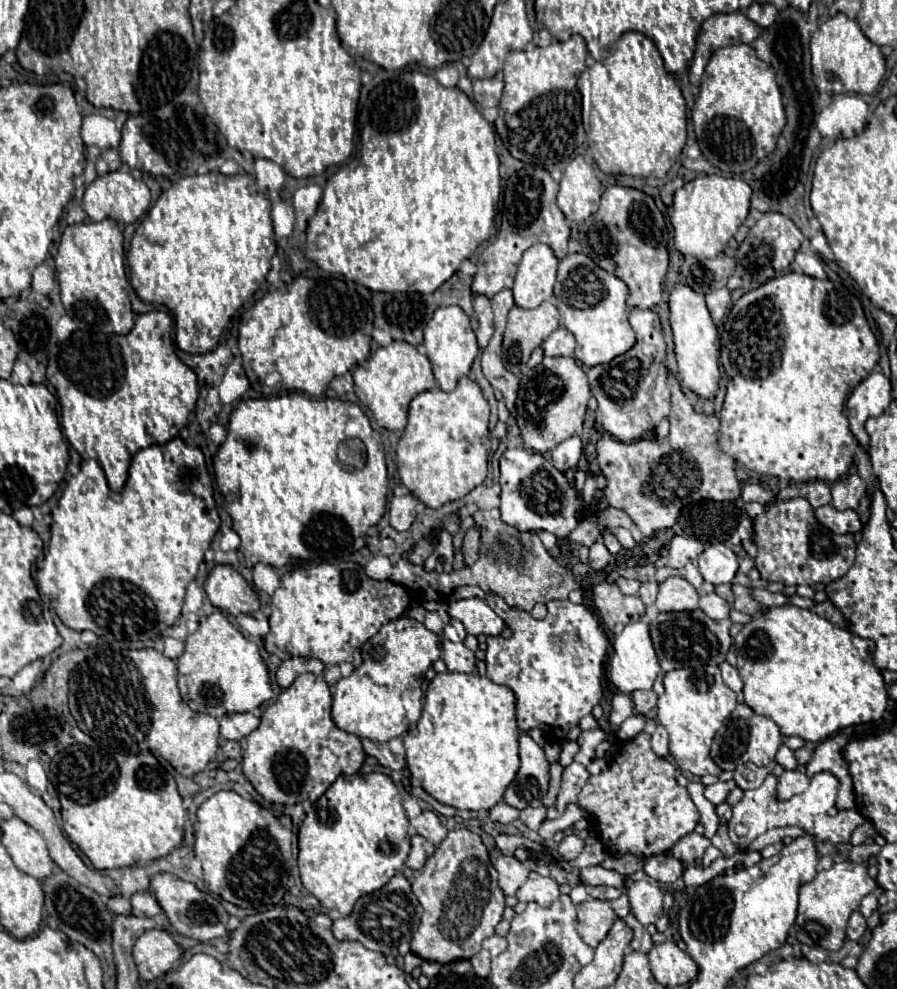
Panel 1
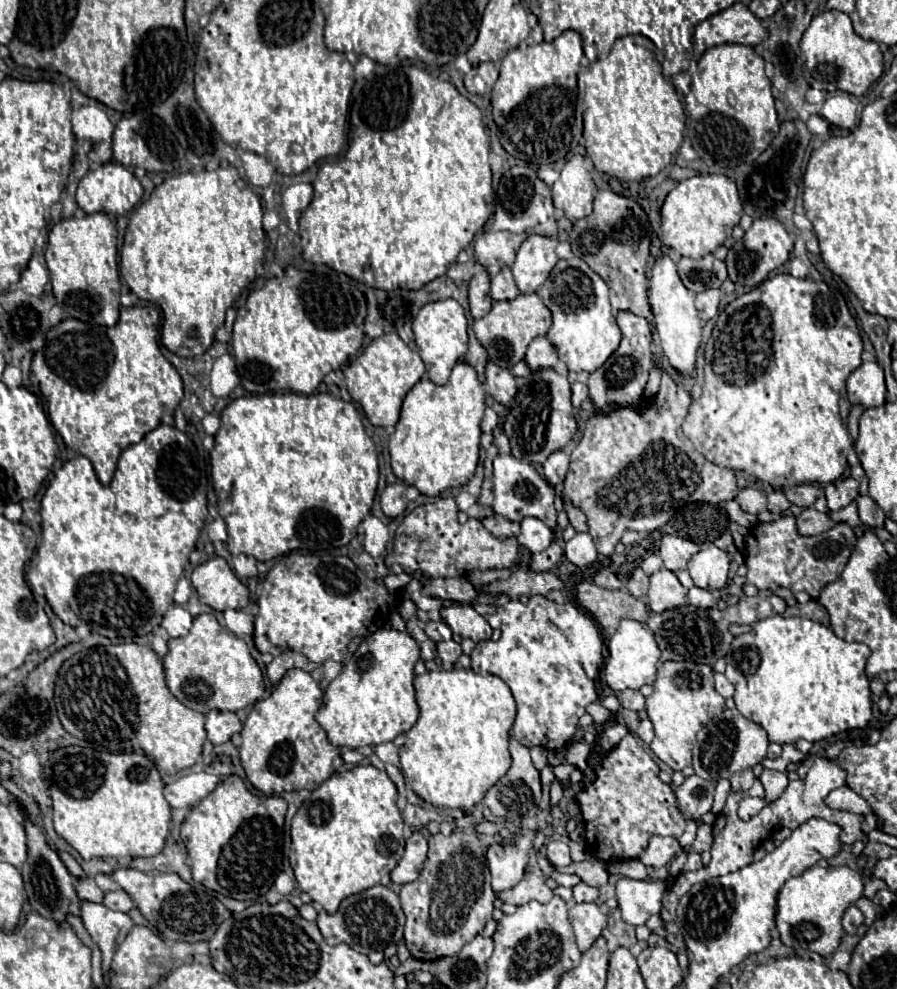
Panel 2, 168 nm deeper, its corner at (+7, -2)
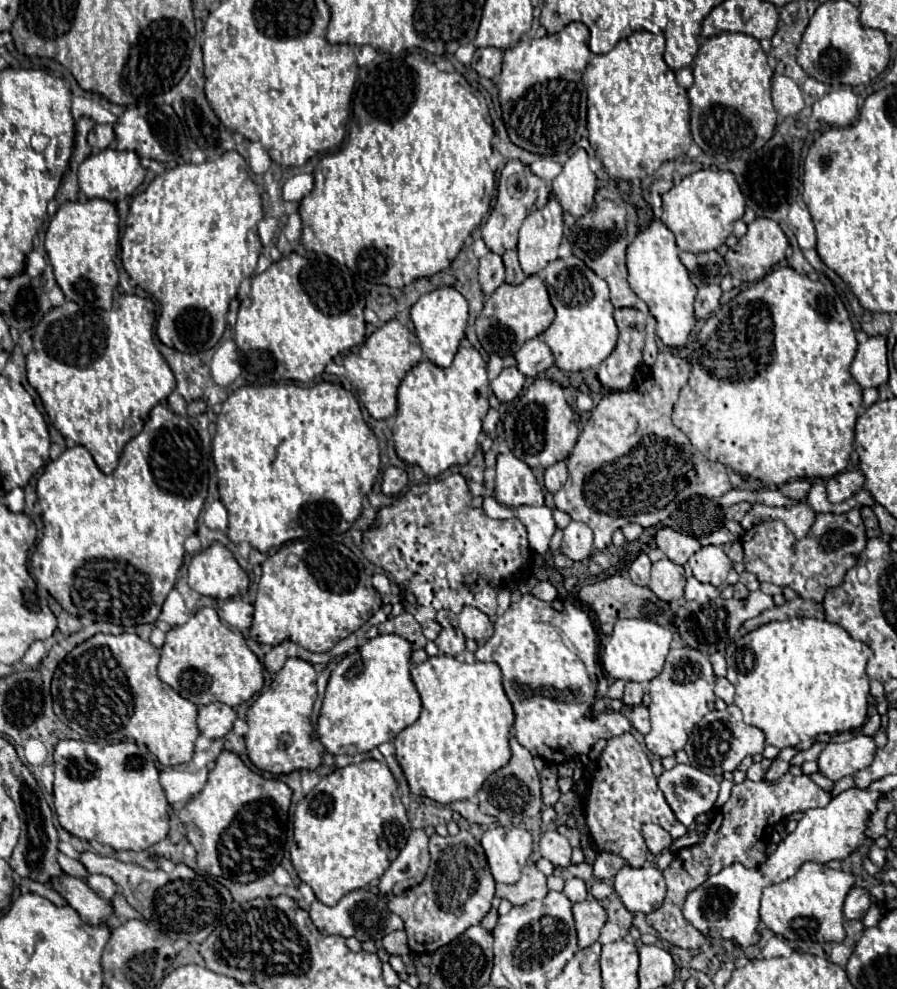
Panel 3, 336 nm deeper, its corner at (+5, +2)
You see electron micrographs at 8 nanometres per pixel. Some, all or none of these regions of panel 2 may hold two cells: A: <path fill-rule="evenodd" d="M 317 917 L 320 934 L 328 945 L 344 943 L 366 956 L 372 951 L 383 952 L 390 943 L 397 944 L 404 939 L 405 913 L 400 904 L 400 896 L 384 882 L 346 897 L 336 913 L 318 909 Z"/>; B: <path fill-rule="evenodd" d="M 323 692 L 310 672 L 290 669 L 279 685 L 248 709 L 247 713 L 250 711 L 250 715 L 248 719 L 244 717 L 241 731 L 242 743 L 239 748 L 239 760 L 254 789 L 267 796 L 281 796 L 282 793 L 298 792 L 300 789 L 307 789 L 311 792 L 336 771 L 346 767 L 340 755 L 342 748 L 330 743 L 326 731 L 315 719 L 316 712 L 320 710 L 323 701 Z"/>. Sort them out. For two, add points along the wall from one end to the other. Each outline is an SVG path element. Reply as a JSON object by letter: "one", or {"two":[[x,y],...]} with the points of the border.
{"A":"one","B":"one"}

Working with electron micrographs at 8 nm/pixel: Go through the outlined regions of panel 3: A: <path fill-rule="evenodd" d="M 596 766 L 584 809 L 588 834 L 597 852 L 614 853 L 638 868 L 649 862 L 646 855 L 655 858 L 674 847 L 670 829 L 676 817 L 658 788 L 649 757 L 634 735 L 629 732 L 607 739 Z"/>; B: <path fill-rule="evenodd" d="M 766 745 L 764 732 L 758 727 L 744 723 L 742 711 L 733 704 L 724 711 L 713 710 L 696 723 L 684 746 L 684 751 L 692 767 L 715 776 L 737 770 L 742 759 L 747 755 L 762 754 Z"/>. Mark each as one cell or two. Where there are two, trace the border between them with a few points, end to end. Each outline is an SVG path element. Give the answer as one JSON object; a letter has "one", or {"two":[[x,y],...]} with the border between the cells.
{"A":{"two":[[669,832],[654,822],[646,822],[639,829],[650,854]]},"B":"one"}

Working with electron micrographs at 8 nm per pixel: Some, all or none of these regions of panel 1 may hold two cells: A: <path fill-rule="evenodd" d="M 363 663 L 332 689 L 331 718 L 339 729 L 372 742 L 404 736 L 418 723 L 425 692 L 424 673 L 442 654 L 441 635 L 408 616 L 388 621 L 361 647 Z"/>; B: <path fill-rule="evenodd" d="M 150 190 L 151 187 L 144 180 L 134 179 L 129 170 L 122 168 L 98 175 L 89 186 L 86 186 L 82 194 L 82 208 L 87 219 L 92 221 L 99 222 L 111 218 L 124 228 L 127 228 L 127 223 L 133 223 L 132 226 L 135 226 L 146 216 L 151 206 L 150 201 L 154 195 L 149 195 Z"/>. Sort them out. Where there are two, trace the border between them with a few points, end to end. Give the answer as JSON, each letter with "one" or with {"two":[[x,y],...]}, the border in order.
{"A":"one","B":"one"}

